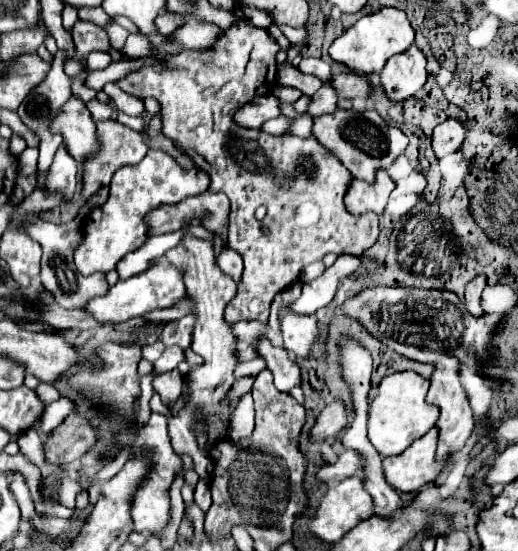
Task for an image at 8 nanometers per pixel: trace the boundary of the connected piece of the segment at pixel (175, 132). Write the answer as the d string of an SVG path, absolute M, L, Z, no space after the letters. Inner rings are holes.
M242 20L226 30L212 50L184 50L170 62L168 70L156 64L118 82L132 96L152 96L160 102L166 138L174 140L194 160L196 168L210 176L210 192L224 192L230 198L228 246L244 258L244 274L236 298L226 306L228 322L268 322L274 296L294 284L304 266L330 252L360 256L376 244L380 234L376 214L354 216L346 210L344 194L354 178L314 136L264 134L262 142L262 130L244 130L232 122L232 114L252 102L260 86L272 88L278 80L272 78L278 72L278 52L278 42L264 28ZM302 154L314 156L314 182L296 172L296 160Z

